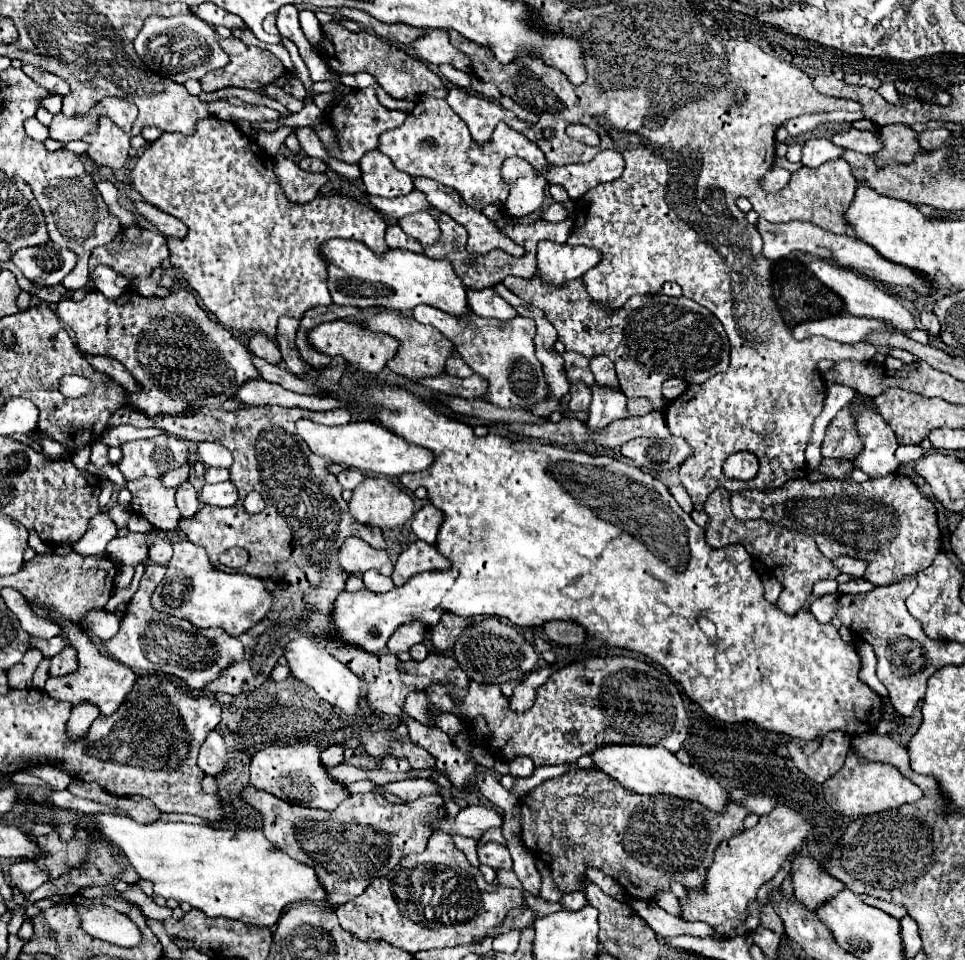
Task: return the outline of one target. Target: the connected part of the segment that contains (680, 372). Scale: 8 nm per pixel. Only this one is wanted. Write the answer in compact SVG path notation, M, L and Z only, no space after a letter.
M509 275L502 283L527 304L545 312L567 352L577 352L589 360L595 356L611 358L627 398L645 398L653 410L663 408L661 384L665 380L683 378L689 384L699 384L725 372L729 366L729 340L721 322L707 308L685 296L633 296L619 312L607 314L587 300L581 280L555 288L545 286L538 276L527 282Z

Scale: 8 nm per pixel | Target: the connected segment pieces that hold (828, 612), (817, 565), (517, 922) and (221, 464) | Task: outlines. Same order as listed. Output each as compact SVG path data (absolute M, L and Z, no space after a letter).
M837 594L817 598L817 600L811 604L811 614L813 614L821 624L831 622L831 618L835 616L835 608L833 608L831 602L835 602L835 600L837 600Z
M721 486L715 492L711 492L707 502L703 504L709 516L705 538L713 548L729 546L729 544L743 544L755 560L761 560L773 572L773 576L783 584L783 592L777 600L777 608L781 612L795 616L805 606L807 598L811 596L811 588L815 582L839 576L839 570L831 564L829 558L825 558L819 552L811 536L797 532L797 530L781 528L777 524L769 524L765 520L739 520L733 516L729 500L731 500L731 494Z
M525 910L523 914L519 914L519 916L515 916L515 918L507 918L501 926L493 928L491 932L487 932L487 936L503 934L503 932L507 932L507 930L511 930L511 928L525 928L525 926L531 922L531 918L533 918L533 912L531 912L531 910Z
M203 442L199 444L199 456L205 464L217 466L217 468L229 468L233 464L231 452L225 446L217 446L215 442Z

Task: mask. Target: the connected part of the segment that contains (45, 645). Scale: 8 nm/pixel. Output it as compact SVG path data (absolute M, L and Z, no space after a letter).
M31 636L30 646L40 649L45 658L52 658L60 653L66 642L62 636L56 636L49 640L41 639L39 637Z

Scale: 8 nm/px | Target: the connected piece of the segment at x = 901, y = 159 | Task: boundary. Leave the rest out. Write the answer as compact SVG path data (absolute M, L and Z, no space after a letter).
M907 124L883 126L877 130L877 136L883 142L883 148L879 152L871 154L877 168L885 168L891 162L911 164L915 160L915 156L923 152L923 148L919 144L919 134Z

